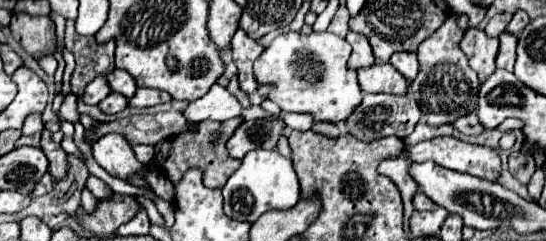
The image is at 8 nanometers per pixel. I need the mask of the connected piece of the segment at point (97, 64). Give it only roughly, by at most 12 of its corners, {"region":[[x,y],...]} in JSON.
{"region":[[66,20],[66,48],[76,58],[70,90],[116,68],[116,42],[96,44]]}

